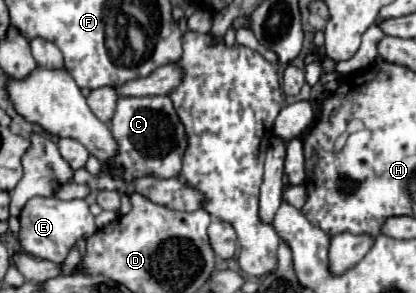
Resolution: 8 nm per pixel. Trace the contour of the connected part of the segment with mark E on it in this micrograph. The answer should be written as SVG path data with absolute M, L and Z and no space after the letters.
M36 196L28 200L26 208L20 212L20 246L30 256L50 260L54 264L62 264L70 252L70 248L80 238L90 238L96 232L94 216L88 210L84 200L60 200L60 198L42 198Z

